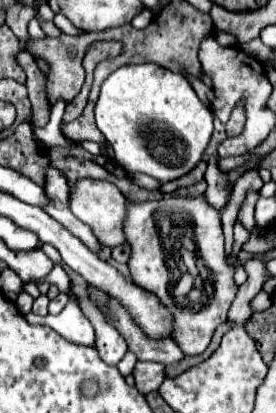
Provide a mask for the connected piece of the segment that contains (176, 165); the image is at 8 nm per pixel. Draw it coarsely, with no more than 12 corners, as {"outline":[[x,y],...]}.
{"outline":[[123,65],[99,131],[127,173],[189,173],[213,113],[183,75]]}

